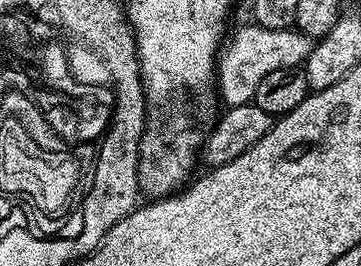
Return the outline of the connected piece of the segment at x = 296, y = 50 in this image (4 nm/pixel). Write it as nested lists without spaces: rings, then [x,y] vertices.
[[[258,25],[250,26],[239,27],[236,31],[234,28],[226,36],[217,56],[217,95],[218,98],[224,99],[227,107],[252,102],[257,93],[257,85],[261,85],[263,78],[269,77],[269,73],[273,73],[277,69],[289,69],[306,64],[309,53],[316,45],[316,40],[310,39],[308,35],[298,29],[265,29]]]

